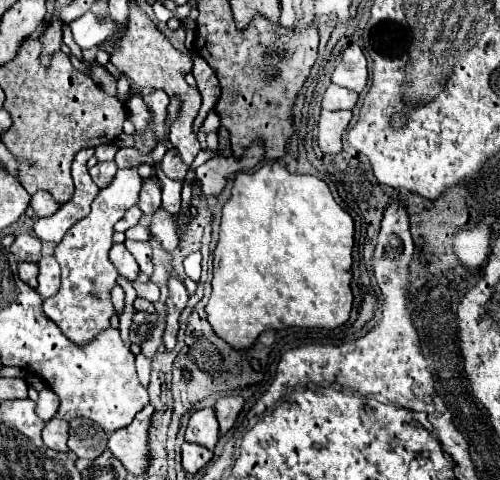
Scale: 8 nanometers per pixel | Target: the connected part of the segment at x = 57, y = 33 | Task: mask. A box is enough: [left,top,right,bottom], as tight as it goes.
[41,17,63,55]

